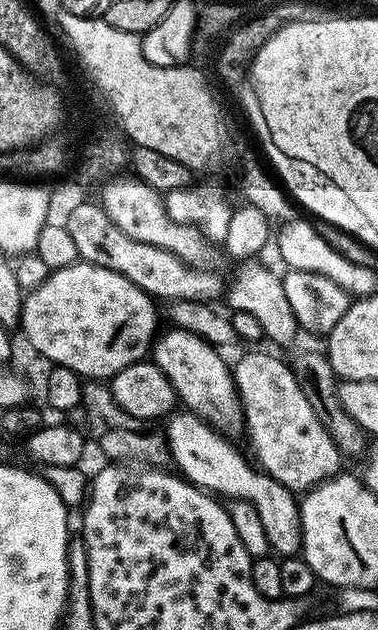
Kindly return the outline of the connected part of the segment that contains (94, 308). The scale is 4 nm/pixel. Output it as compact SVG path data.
M79 260L63 269L53 270L41 285L25 294L20 333L50 363L68 367L83 379L109 379L124 367L143 360L151 352L160 329L157 307L155 298L149 297L124 275L108 271L108 267L96 267Z

